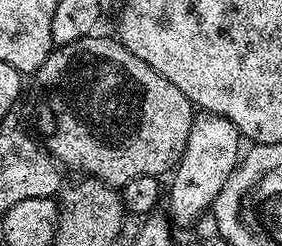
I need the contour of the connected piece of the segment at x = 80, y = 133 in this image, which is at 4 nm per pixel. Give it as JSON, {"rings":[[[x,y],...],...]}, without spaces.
{"rings":[[[92,34],[81,38],[77,42],[52,47],[51,53],[45,58],[45,62],[33,74],[33,80],[39,87],[39,105],[35,108],[35,124],[39,127],[40,133],[38,132],[38,135],[41,137],[41,143],[50,152],[51,157],[64,169],[72,168],[73,171],[79,172],[75,174],[100,180],[103,184],[121,186],[125,182],[133,182],[133,178],[162,177],[164,174],[170,173],[179,163],[179,158],[183,155],[185,146],[189,142],[189,130],[195,121],[196,109],[193,107],[191,100],[185,98],[185,94],[181,94],[181,90],[177,90],[177,86],[173,86],[173,82],[169,82],[169,78],[157,74],[157,70],[153,70],[153,66],[141,62],[141,58],[137,58],[137,54],[129,51],[126,46],[119,43],[118,39],[111,37],[110,40],[107,36],[99,35]]]}

